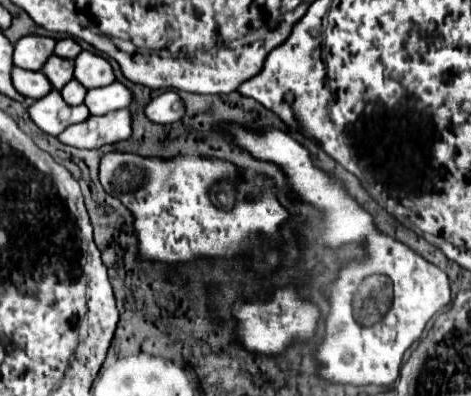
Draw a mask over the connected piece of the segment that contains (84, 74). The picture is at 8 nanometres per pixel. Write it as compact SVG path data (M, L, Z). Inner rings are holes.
M81 52L75 58L75 80L83 84L87 90L91 90L113 84L115 76L111 64L105 58L93 52Z

